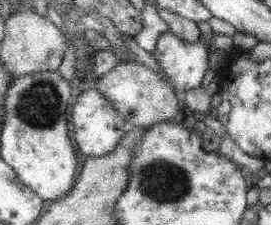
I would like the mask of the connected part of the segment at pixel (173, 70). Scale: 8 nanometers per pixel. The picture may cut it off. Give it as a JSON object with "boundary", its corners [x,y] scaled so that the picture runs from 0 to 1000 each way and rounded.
{"boundary":[[[620,138],[590,160],[565,253],[598,307],[598,333],[609,324],[624,373],[668,427],[668,409],[690,396],[738,387],[779,324],[768,307],[771,231],[753,187],[683,187]]]}

